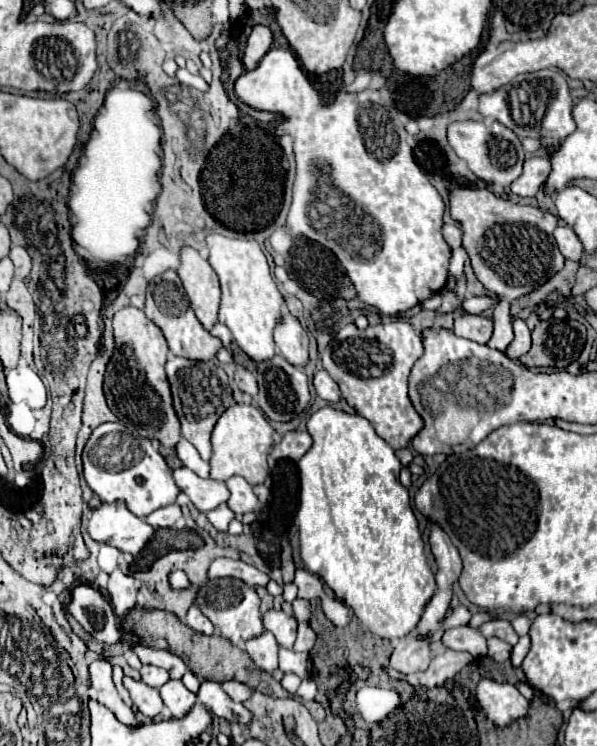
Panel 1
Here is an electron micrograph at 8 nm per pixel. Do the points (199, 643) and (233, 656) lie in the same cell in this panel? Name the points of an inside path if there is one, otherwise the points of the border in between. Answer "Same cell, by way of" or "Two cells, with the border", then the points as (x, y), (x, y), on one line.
Same cell, by way of (212, 654)

